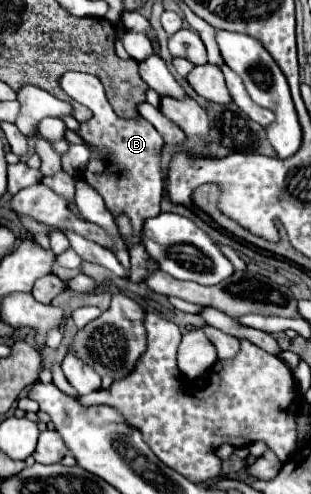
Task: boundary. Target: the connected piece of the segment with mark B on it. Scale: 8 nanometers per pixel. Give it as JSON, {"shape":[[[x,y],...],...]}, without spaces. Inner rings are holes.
{"shape":[[[69,71],[61,77],[59,85],[73,101],[79,101],[81,105],[93,111],[93,117],[81,125],[79,135],[87,143],[97,147],[97,153],[91,153],[91,161],[81,173],[81,177],[89,181],[101,193],[107,209],[113,215],[117,213],[129,215],[133,223],[133,231],[135,231],[133,241],[139,243],[139,233],[141,233],[145,219],[155,217],[161,211],[159,209],[161,191],[163,191],[163,181],[159,173],[159,151],[163,147],[161,135],[143,117],[139,119],[117,117],[105,97],[101,81],[95,75]]]}

